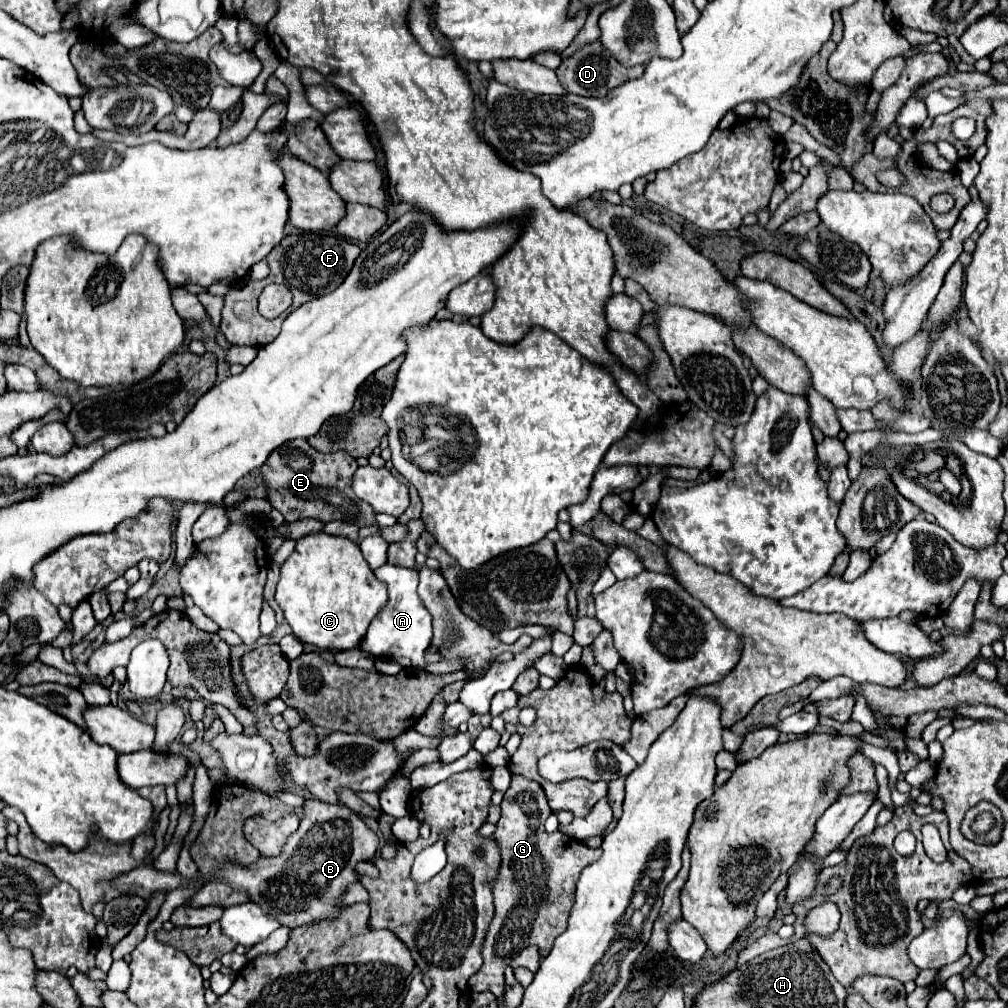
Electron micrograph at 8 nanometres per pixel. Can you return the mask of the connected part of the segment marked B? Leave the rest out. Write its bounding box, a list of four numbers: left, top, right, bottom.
[217,800,379,928]

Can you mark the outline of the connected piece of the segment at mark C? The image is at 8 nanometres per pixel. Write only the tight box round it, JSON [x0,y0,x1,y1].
[275,532,387,650]

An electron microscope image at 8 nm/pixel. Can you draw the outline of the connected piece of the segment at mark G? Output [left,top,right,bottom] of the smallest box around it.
[469,776,603,998]

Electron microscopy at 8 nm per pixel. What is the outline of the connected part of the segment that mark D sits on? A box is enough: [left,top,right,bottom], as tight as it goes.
[557,40,645,96]

